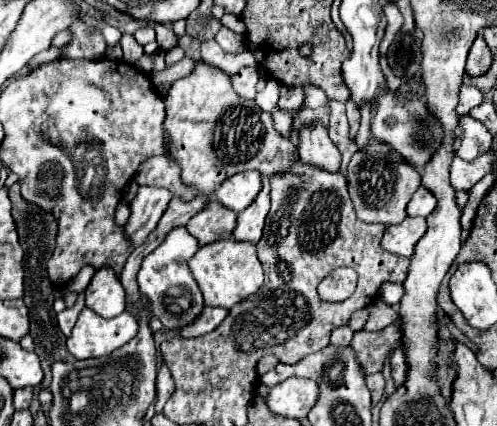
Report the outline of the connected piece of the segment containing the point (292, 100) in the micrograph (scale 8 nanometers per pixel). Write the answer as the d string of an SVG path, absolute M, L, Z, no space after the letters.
M281 85L279 91L281 91L279 109L293 111L293 109L299 109L299 107L303 105L303 91L301 91L301 87L299 87L299 89L285 89L285 87Z

